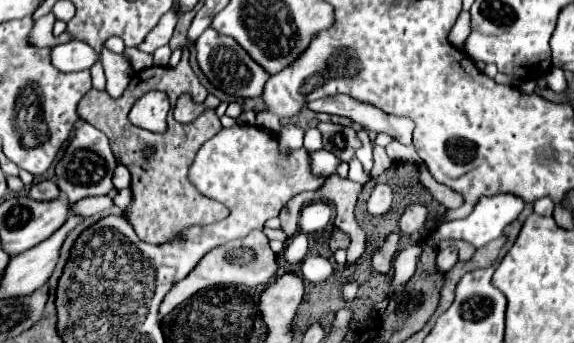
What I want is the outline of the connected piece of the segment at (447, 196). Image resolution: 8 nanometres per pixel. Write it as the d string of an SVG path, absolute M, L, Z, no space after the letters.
M426 176L426 188L434 196L434 200L438 200L440 204L444 204L446 208L458 208L458 206L462 206L460 194L456 194L454 190L450 190L444 184L436 184L436 180L430 178L430 176Z

